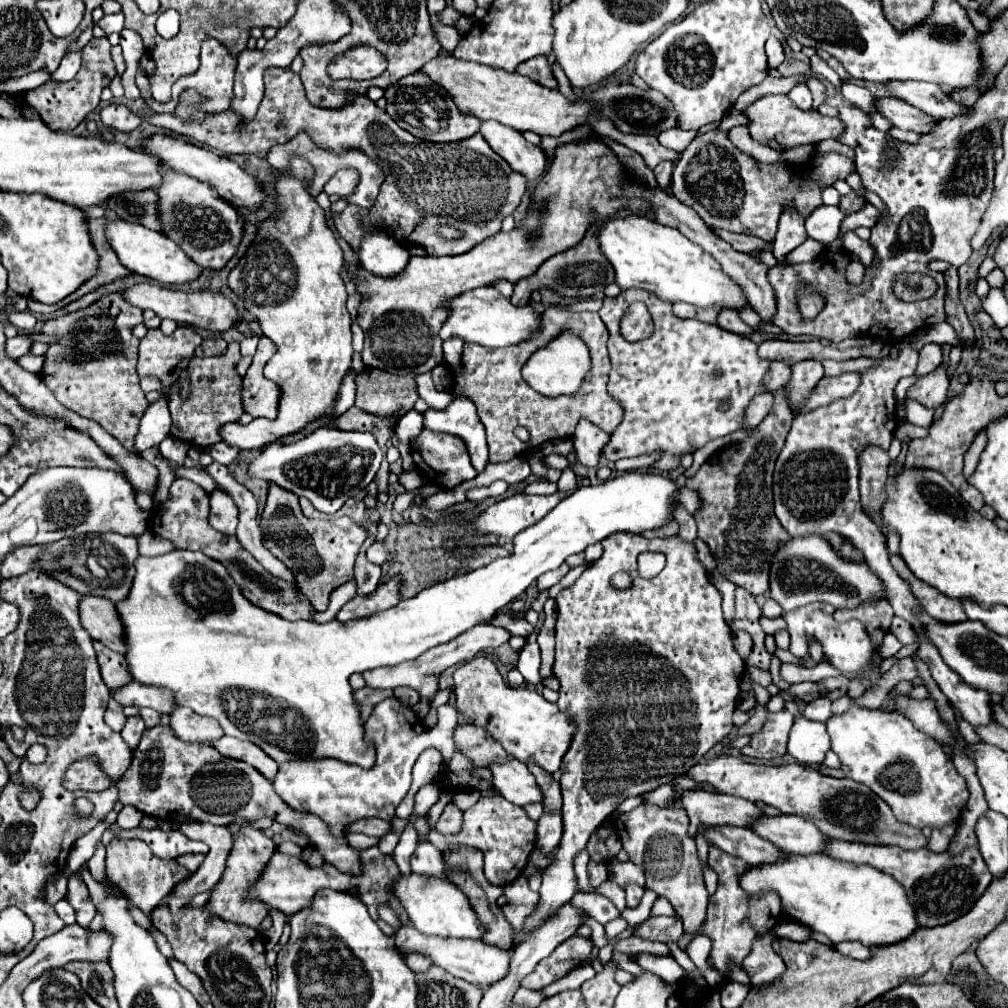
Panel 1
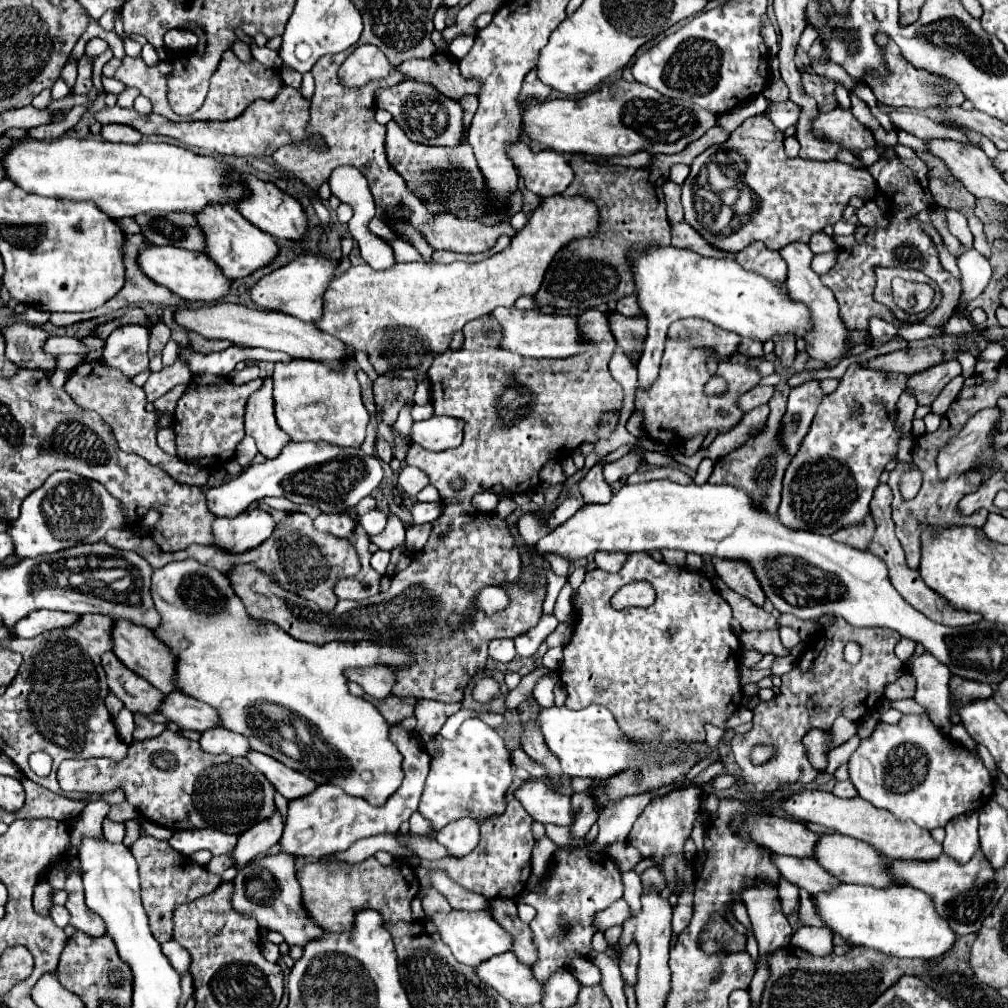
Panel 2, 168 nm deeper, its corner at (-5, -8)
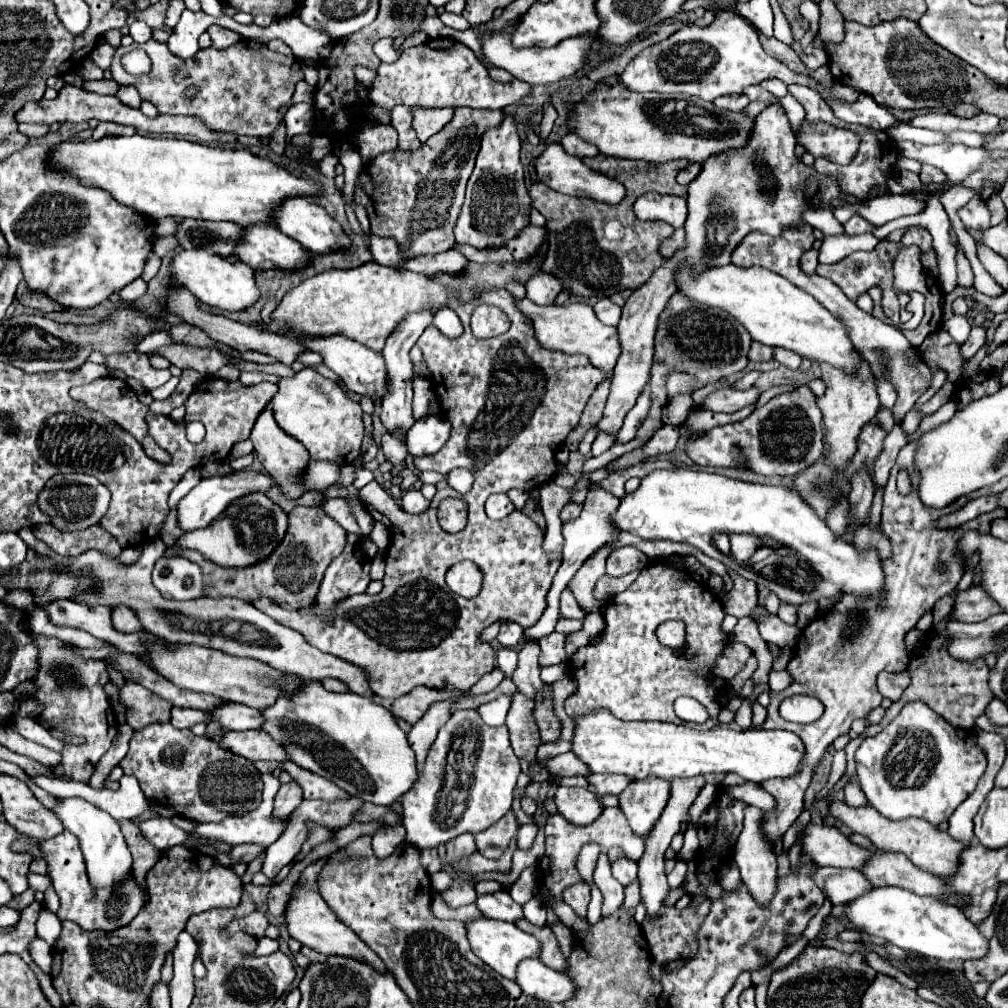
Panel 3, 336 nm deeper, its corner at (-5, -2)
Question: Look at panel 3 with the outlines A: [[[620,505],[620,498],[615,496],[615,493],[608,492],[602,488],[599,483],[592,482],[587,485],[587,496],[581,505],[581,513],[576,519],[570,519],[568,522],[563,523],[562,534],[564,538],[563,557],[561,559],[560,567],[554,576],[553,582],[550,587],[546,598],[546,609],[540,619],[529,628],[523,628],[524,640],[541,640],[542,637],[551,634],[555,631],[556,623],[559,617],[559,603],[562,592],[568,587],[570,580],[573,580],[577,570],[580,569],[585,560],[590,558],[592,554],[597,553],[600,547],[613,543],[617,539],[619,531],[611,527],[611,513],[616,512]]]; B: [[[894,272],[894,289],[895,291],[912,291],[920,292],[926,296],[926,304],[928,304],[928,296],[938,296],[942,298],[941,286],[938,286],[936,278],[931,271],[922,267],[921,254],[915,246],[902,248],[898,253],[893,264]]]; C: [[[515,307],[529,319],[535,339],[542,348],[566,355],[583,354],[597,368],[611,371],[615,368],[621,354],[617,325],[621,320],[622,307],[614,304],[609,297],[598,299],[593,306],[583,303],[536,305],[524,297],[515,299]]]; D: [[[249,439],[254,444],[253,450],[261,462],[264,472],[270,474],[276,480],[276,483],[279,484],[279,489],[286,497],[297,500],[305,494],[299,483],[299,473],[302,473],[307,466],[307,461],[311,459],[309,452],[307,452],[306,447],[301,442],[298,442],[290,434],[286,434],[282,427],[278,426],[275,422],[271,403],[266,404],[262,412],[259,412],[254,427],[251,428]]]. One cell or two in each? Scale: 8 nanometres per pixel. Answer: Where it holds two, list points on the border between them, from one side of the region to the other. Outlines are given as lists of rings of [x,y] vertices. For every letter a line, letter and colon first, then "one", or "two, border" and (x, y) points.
A: one
B: one
C: two, border (593, 306), (593, 312), (603, 323), (616, 327)
D: one

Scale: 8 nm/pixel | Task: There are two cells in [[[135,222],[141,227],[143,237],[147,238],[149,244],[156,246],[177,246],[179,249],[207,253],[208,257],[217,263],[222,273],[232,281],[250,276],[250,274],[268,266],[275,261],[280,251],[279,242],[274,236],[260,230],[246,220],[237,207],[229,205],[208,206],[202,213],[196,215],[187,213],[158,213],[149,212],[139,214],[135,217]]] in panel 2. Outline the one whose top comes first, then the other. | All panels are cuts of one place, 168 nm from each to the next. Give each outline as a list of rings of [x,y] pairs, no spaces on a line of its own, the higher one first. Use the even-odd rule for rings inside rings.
[[[208,206],[195,216],[206,237],[208,257],[217,263],[222,273],[232,281],[250,276],[256,270],[272,264],[278,257],[278,240],[246,220],[237,207]]]
[[[149,212],[139,214],[135,222],[141,227],[143,237],[147,238],[149,244],[156,246],[177,246],[179,249],[207,253],[206,237],[202,228],[198,225],[195,215],[187,213],[158,213]]]

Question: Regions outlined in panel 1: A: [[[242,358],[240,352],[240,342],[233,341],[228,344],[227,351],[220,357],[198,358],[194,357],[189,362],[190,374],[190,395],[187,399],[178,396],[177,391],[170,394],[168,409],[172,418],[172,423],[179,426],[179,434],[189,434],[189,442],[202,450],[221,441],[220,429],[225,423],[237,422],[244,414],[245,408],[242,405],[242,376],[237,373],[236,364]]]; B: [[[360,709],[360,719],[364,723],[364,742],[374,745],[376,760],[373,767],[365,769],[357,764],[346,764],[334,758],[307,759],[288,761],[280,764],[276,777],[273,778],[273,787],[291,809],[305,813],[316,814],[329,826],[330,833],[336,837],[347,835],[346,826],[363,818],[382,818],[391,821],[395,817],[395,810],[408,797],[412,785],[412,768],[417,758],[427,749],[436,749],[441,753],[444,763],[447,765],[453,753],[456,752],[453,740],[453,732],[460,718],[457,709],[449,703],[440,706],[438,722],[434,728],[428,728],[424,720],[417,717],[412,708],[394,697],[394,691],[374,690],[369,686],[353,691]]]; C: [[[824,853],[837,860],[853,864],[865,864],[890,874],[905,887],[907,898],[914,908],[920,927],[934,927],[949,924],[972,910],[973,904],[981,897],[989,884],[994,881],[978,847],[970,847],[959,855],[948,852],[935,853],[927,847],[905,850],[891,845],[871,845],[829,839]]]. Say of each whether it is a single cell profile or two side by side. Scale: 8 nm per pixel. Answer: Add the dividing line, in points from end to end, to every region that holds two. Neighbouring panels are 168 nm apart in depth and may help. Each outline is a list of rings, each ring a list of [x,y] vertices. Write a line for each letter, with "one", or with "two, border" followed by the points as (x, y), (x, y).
A: one
B: two, border (393, 697), (386, 697), (380, 701), (371, 710), (364, 723)
C: one

